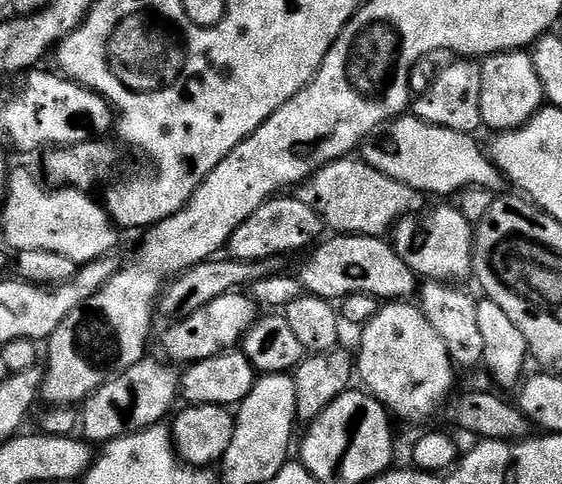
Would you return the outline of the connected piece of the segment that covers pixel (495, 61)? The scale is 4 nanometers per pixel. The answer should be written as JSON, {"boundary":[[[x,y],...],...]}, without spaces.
{"boundary":[[[525,49],[492,54],[481,63],[480,116],[483,127],[490,132],[519,130],[544,105],[540,76],[536,76],[534,59]]]}

